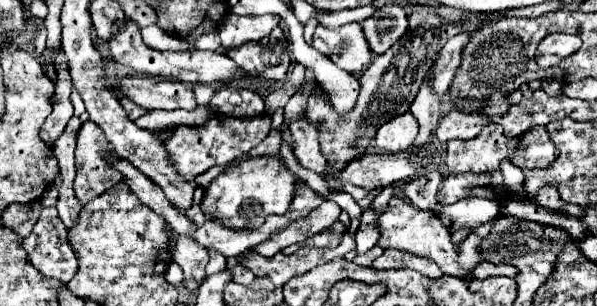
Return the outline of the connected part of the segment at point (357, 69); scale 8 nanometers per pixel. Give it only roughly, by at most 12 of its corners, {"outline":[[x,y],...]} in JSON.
{"outline":[[359,23],[317,25],[313,47],[347,73],[371,63]]}

